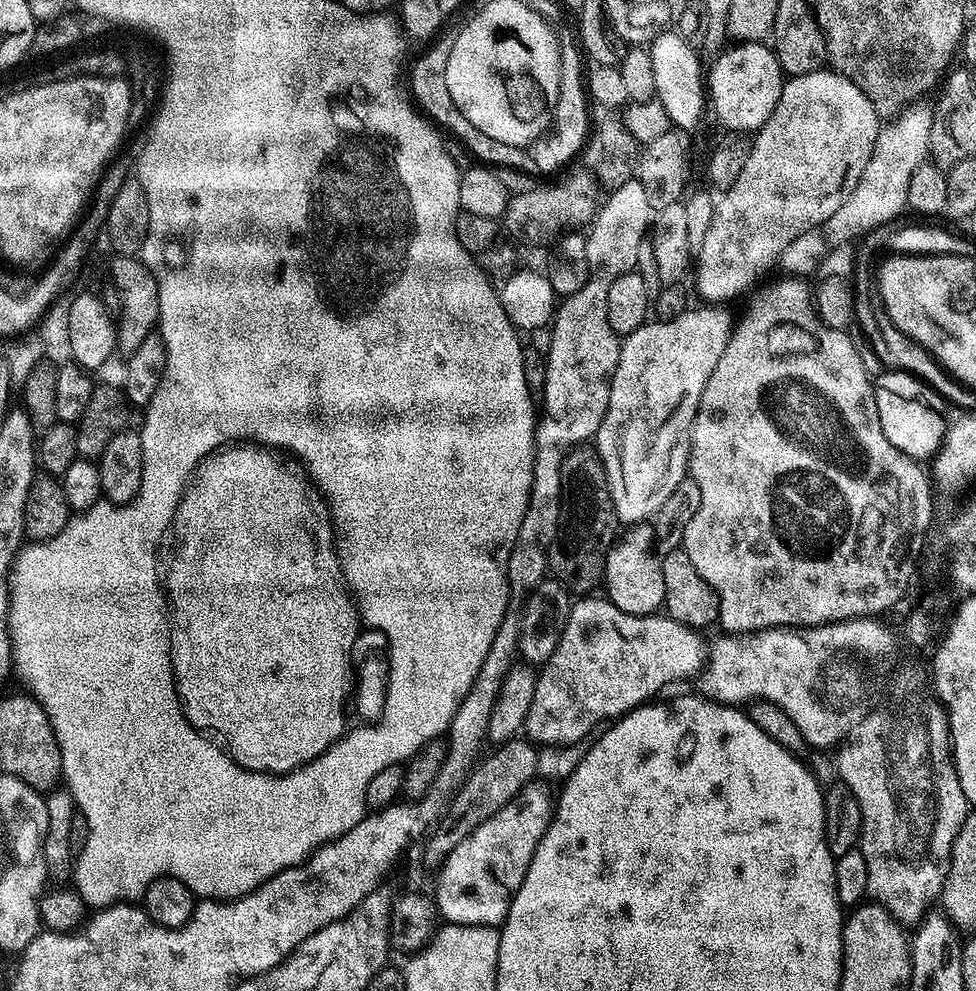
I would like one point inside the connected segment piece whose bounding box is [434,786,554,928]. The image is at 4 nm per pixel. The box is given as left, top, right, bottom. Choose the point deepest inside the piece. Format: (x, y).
(477, 881)

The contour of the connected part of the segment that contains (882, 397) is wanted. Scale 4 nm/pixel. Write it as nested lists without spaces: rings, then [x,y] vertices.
[[[888,370],[885,376],[875,377],[874,402],[878,406],[878,418],[882,422],[882,434],[890,438],[890,442],[902,454],[913,456],[921,462],[928,462],[940,451],[944,443],[946,423],[940,412],[932,404],[920,400],[916,392],[912,392],[913,377],[901,371]]]

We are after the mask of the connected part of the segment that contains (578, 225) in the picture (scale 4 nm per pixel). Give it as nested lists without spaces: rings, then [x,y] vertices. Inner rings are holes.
[[[583,175],[572,176],[561,184],[548,184],[545,188],[544,185],[537,186],[534,190],[509,195],[502,217],[503,231],[505,228],[512,236],[525,236],[536,244],[544,244],[573,230],[583,229],[598,211],[598,184],[591,175]]]

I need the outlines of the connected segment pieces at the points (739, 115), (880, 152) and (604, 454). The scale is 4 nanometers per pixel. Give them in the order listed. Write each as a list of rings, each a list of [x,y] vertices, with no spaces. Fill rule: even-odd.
[[[733,43],[733,48],[725,47],[720,57],[712,64],[712,69],[706,72],[706,92],[710,97],[710,108],[716,111],[716,116],[725,125],[725,129],[745,134],[755,133],[774,114],[774,106],[778,106],[778,98],[784,89],[785,75],[780,71],[780,59],[767,43]]]
[[[915,103],[910,108],[904,109],[902,115],[896,117],[895,120],[885,123],[880,129],[876,145],[872,151],[870,162],[866,166],[866,170],[856,189],[848,196],[846,202],[825,222],[822,227],[811,228],[806,230],[806,234],[798,234],[798,238],[794,238],[794,242],[790,242],[790,246],[786,246],[786,250],[782,250],[780,255],[779,267],[785,268],[789,272],[787,274],[792,278],[808,278],[808,276],[817,271],[819,264],[822,262],[828,252],[834,250],[835,247],[843,244],[852,244],[859,241],[865,233],[880,227],[883,224],[891,224],[897,218],[896,215],[900,211],[908,208],[908,191],[910,190],[910,178],[914,175],[914,170],[918,170],[918,166],[922,166],[929,159],[930,153],[930,126],[932,125],[931,109],[921,103]]]
[[[689,307],[673,321],[657,319],[655,322],[646,322],[629,336],[623,337],[618,366],[612,375],[606,414],[594,437],[596,454],[608,475],[612,505],[621,525],[631,526],[655,517],[662,502],[666,502],[666,498],[670,498],[670,494],[674,494],[674,490],[678,490],[678,486],[689,475],[688,455],[698,402],[734,329],[734,320],[732,322],[731,314],[724,309],[727,307],[704,307],[708,308]]]

